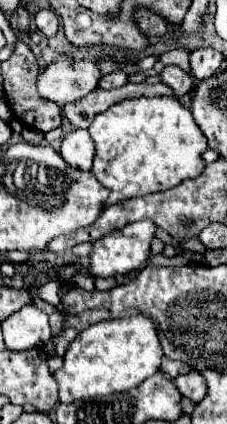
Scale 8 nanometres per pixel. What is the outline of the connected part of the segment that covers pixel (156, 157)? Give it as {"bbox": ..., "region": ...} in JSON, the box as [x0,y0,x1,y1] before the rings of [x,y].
{"bbox":[88,96,208,200],"region":[[[170,96],[122,100],[98,114],[88,132],[96,144],[92,174],[110,190],[114,200],[170,190],[186,178],[200,176],[206,166],[202,160],[208,148],[206,136],[190,110]]]}

